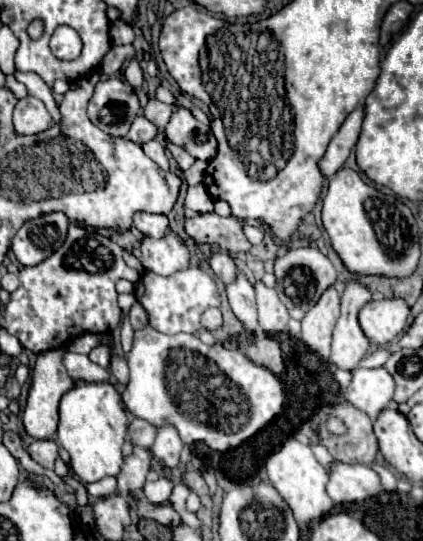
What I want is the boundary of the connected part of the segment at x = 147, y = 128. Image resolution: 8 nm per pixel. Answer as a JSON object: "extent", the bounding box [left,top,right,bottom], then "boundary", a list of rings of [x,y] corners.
{"extent":[126,116,158,144],"boundary":[[[136,116],[136,120],[134,120],[130,132],[126,134],[126,138],[128,138],[130,142],[144,144],[144,142],[150,142],[150,140],[156,136],[156,132],[158,132],[158,130],[156,130],[156,126],[154,126],[150,120],[146,120],[144,116]]]}

